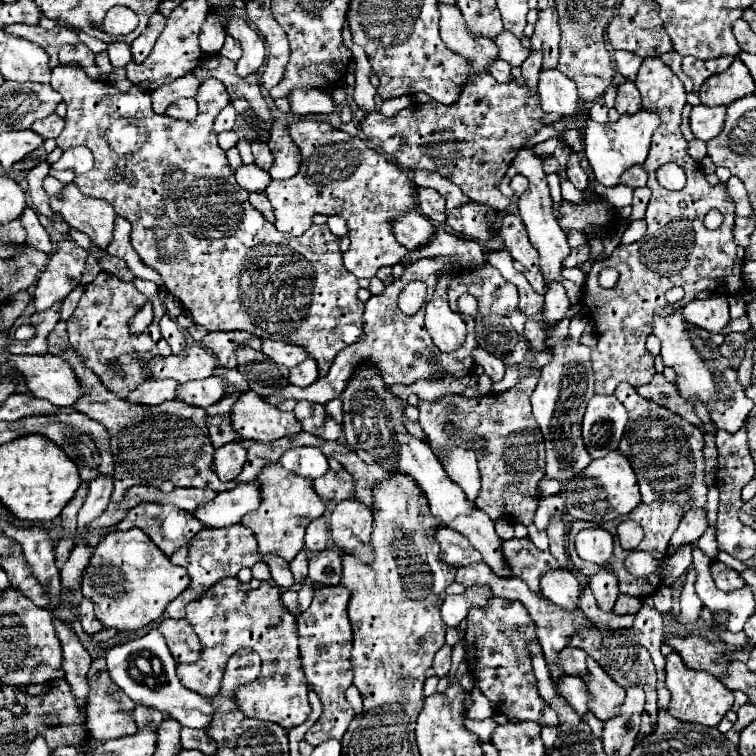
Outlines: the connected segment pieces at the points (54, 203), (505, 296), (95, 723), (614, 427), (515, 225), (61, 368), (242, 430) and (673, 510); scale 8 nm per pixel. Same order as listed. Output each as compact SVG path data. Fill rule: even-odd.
M66 183L60 195L50 197L50 207L54 213L62 215L70 227L84 231L96 247L106 249L106 243L110 243L116 217L110 203L86 197L78 191L74 183Z
M486 265L482 271L474 275L462 275L452 279L454 283L448 289L450 297L450 309L456 309L456 299L462 293L470 293L480 303L480 313L484 315L508 315L510 311L518 309L518 289L512 283L506 283L494 267ZM464 281L464 283L458 283ZM484 303L484 305L482 305Z
M96 657L90 665L88 671L88 707L86 707L86 727L90 731L90 737L94 741L110 741L110 739L118 739L124 735L134 735L138 731L132 713L134 713L134 701L126 699L126 695L122 695L122 691L118 691L118 687L114 687L114 683L110 683L110 677L106 675L106 661L104 657Z
M594 395L584 413L582 437L588 453L598 459L618 449L628 415L614 395Z
M502 213L502 225L498 229L498 237L506 243L508 253L524 265L524 277L530 281L536 293L546 293L546 283L538 265L538 251L528 241L528 231L522 219L516 213Z
M10 355L8 365L16 369L34 397L58 407L70 407L82 395L72 367L58 355Z
M252 389L240 395L232 407L232 425L240 437L262 443L300 433L300 423L292 411L280 411Z
M654 501L650 505L640 503L630 511L630 515L626 515L626 519L636 521L644 529L644 539L640 541L638 549L662 561L668 553L670 537L676 531L682 515L684 511L678 507L678 503Z

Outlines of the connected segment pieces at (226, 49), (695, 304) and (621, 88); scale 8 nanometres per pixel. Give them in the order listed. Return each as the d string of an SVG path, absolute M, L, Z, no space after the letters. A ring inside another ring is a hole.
M226 37L226 43L224 43L224 47L222 47L222 51L220 51L224 57L228 57L228 59L232 59L232 61L238 61L240 59L240 55L242 55L242 47L240 47L240 43L238 43L238 39L234 39L234 37Z
M712 295L708 299L694 299L682 307L682 315L688 323L702 327L710 333L720 333L728 323L728 301L724 295Z
M624 81L622 85L618 85L618 93L616 93L616 111L620 115L624 113L634 113L638 111L642 105L640 105L640 91L636 87L634 81Z

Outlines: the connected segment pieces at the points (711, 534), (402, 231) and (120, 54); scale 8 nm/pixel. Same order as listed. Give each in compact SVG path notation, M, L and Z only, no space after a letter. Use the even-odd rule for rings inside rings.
M708 525L708 529L706 529L704 535L696 541L696 545L698 545L710 559L716 559L716 553L718 553L718 547L716 547L716 527L714 527L714 525Z
M408 211L404 215L398 215L390 221L394 237L406 247L420 247L422 243L426 243L426 239L430 239L430 235L434 233L434 225L430 219L426 219L424 215L420 215L418 211Z
M122 41L110 43L106 53L108 53L108 57L110 57L110 61L112 61L112 65L114 65L114 67L124 67L124 65L132 59L130 43L122 43Z

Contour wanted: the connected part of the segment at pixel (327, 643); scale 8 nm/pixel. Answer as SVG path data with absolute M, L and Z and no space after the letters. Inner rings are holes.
M340 585L316 587L310 607L298 615L302 669L304 669L308 687L314 689L314 693L320 697L324 707L324 719L316 721L304 737L310 745L320 745L326 739L342 739L342 735L346 733L354 717L354 709L344 697L344 691L352 685L352 675L354 675L350 667L352 629L346 615L348 599L350 599L350 591L346 591Z

